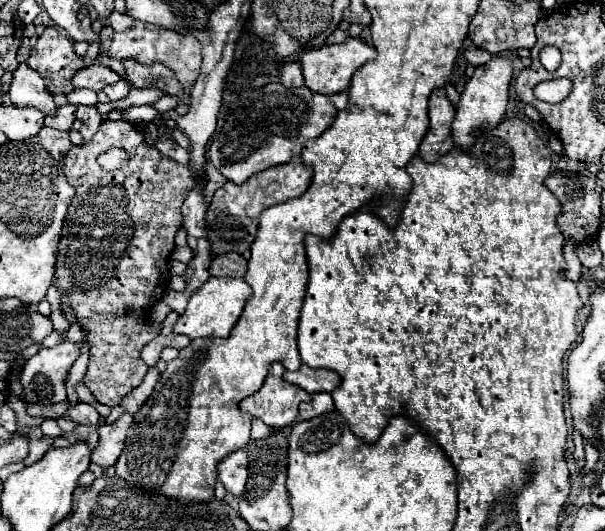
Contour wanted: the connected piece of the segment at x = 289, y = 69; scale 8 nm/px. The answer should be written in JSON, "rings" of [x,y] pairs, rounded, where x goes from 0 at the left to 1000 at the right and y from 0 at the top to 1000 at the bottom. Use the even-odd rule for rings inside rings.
{"rings":[[[474,117],[474,121],[464,128],[464,154],[468,154],[471,162],[484,162],[484,166],[501,162],[498,121],[494,121],[494,117]]]}

